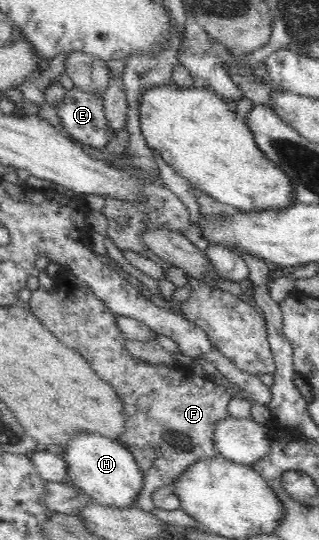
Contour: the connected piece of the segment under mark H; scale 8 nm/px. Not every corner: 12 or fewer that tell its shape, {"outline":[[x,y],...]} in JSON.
{"outline":[[99,434],[64,446],[67,478],[94,501],[134,507],[144,473]]}

